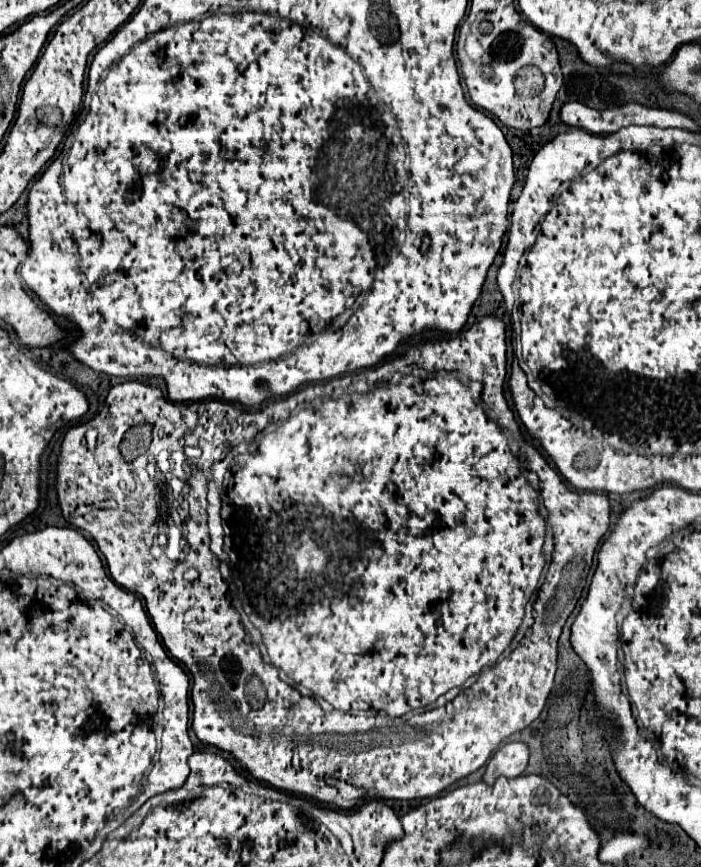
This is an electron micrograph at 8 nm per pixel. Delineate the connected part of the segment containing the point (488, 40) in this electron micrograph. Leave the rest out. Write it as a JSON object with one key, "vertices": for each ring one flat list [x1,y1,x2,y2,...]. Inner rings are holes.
{"vertices":[[470,7,470,15,460,27,456,47,470,99,478,109,496,115,506,127,522,131,546,123,556,93,564,81,558,63,558,51,554,41,538,27,524,21,516,7],[526,65,536,65,546,77,544,91,528,99,518,97,514,89,518,69]]}

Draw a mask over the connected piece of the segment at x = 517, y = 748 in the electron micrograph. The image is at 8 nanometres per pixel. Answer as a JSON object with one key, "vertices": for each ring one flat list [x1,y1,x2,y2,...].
{"vertices":[[520,741,504,743,486,763,486,771,482,781,492,785,498,777,518,777,528,765,528,747]]}

